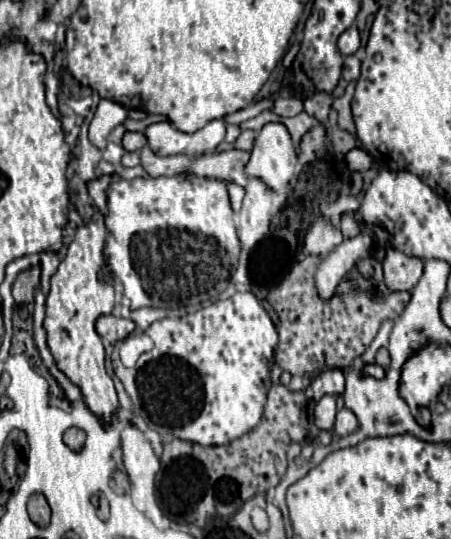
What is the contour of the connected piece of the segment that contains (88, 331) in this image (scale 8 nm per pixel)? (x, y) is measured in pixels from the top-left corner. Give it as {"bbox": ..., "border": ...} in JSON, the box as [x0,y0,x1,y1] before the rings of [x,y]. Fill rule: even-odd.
{"bbox":[44,176,118,422],"border":[[[98,176],[88,182],[88,192],[94,200],[94,214],[90,222],[76,228],[74,240],[70,242],[66,256],[60,260],[56,274],[50,280],[50,294],[46,298],[46,320],[44,330],[48,332],[48,346],[56,360],[56,366],[76,384],[80,386],[88,408],[102,416],[106,422],[118,410],[118,396],[114,390],[112,378],[104,368],[104,346],[100,336],[96,334],[94,322],[102,314],[110,314],[114,308],[114,288],[104,282],[100,276],[100,268],[104,266],[104,202],[106,190],[116,176]]]}

